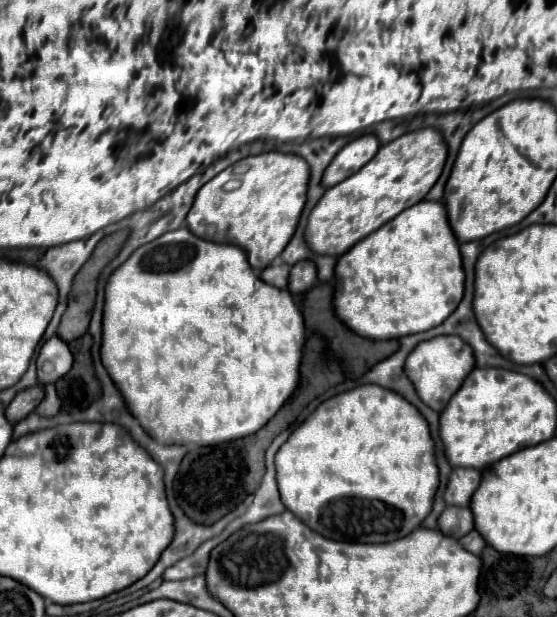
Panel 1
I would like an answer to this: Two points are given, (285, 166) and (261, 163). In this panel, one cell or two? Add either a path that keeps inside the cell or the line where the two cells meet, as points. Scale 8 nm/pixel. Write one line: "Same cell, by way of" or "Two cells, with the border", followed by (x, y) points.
Same cell, by way of (263, 173)

